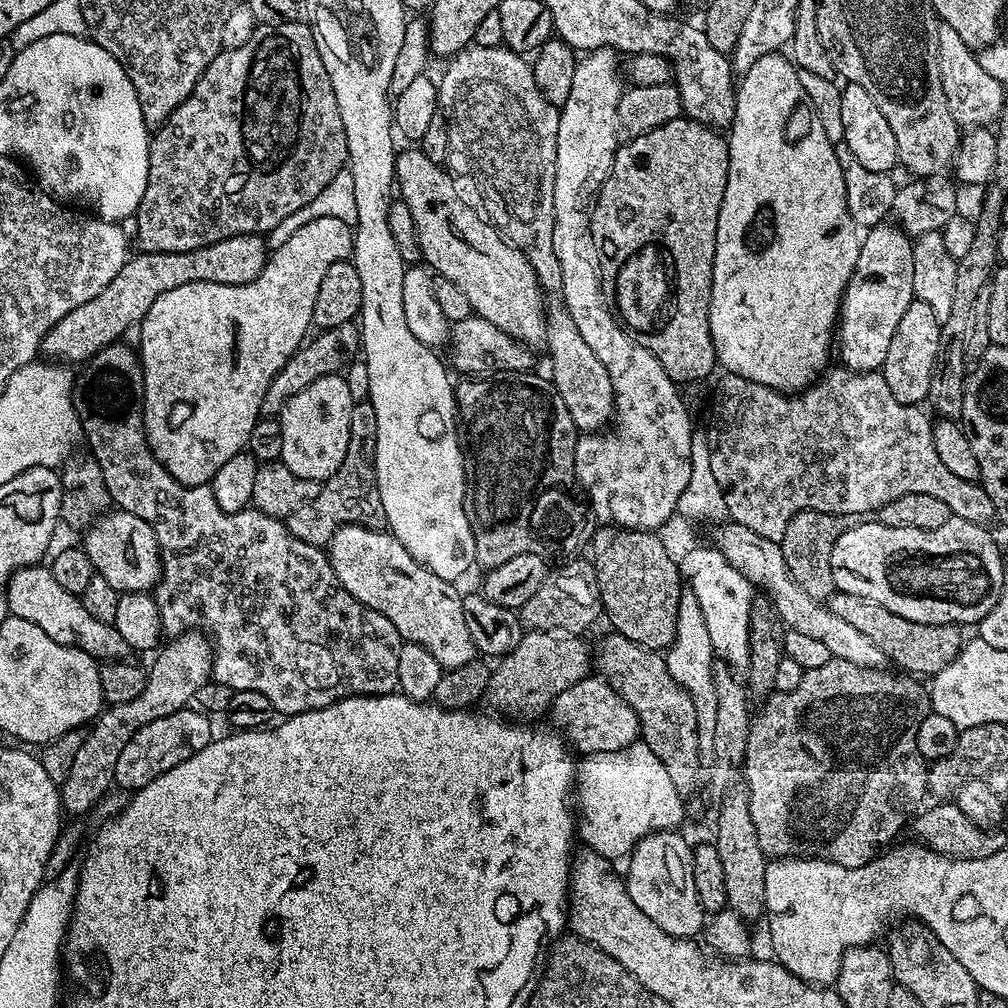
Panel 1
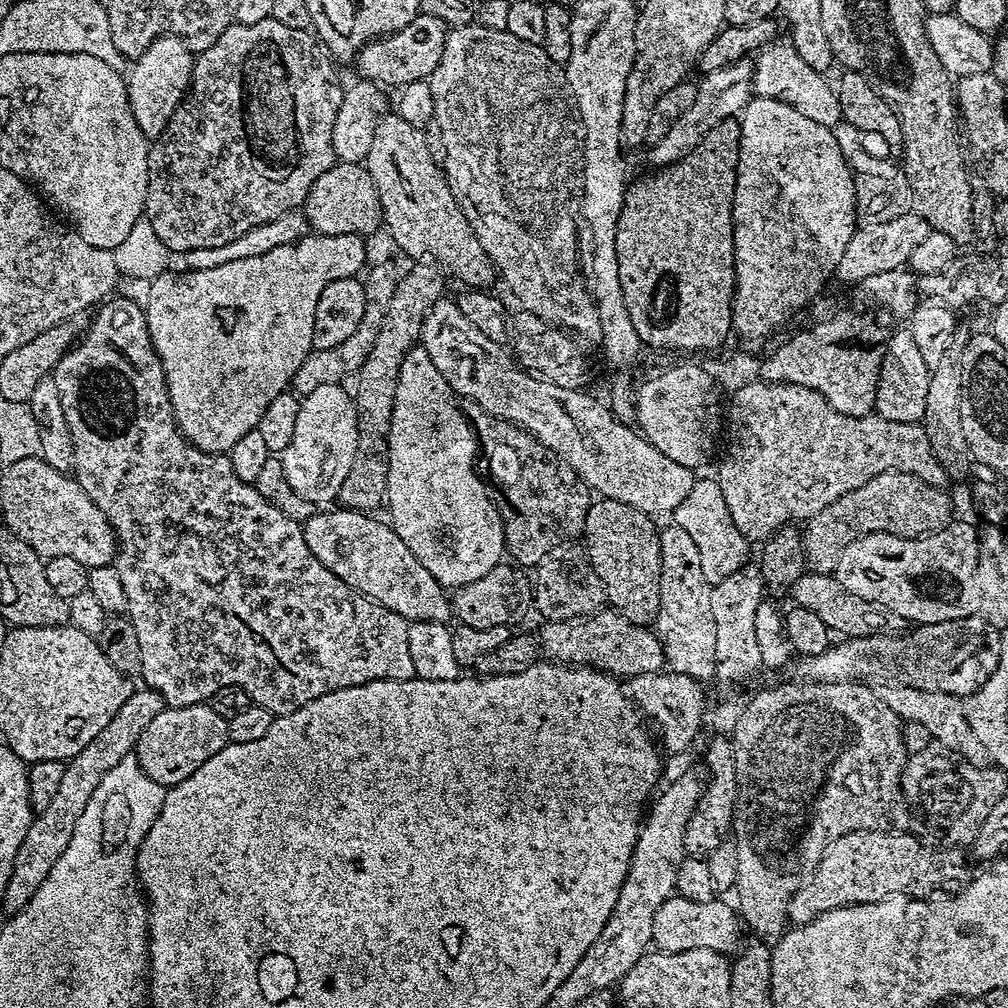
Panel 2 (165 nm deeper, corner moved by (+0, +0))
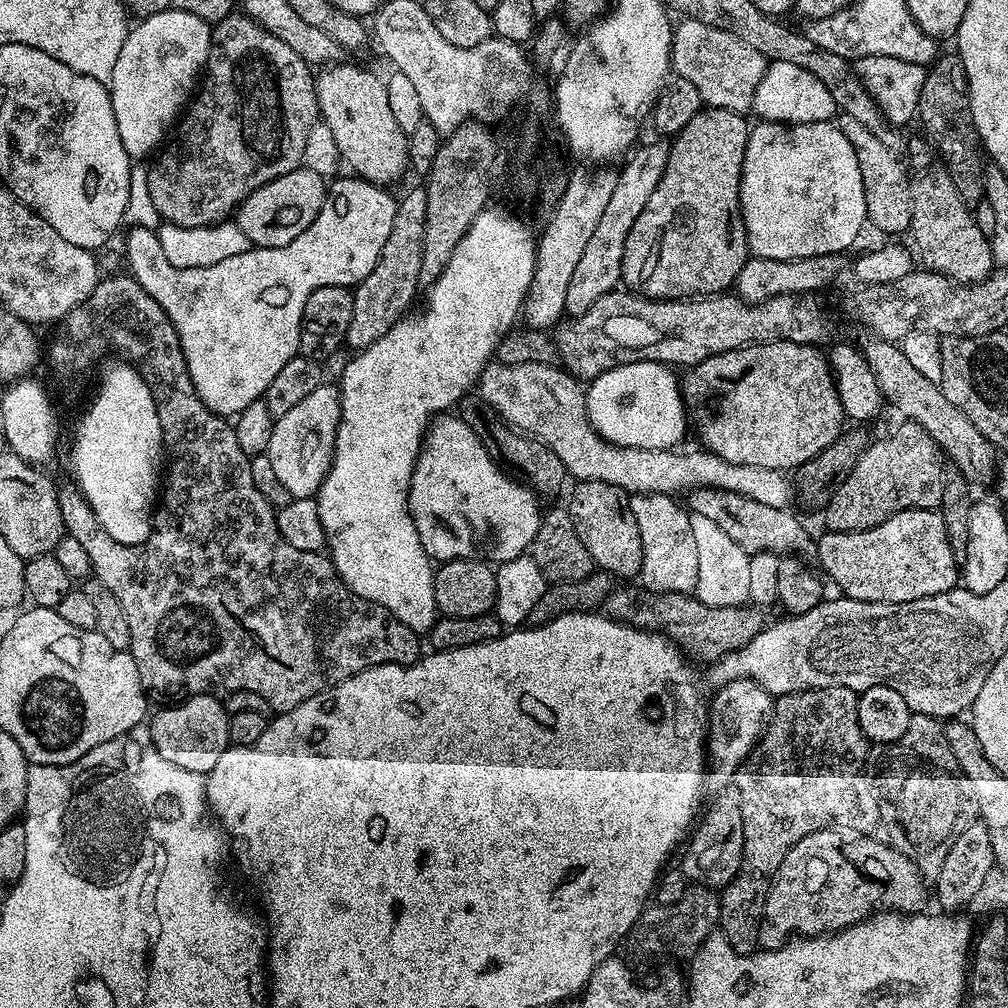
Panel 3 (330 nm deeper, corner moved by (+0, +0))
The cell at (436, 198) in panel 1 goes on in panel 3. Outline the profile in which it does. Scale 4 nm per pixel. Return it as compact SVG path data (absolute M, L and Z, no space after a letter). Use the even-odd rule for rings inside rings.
M336 62L325 67L324 72L315 77L316 81L316 107L319 119L330 130L330 134L336 143L336 150L341 161L349 164L351 171L359 179L369 180L371 184L381 186L392 186L392 183L404 172L404 167L408 164L410 149L408 137L398 126L394 118L394 112L390 110L390 94L387 83L383 79L379 80L372 72L367 72L364 68L358 68L354 64L344 64Z

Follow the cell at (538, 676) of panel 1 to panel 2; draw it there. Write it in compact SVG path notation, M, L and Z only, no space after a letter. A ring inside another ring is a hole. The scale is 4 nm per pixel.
M601 606L569 620L550 620L541 625L538 648L552 662L598 668L617 678L659 672L666 664L664 651L655 631L651 627L630 622L630 618L611 606Z

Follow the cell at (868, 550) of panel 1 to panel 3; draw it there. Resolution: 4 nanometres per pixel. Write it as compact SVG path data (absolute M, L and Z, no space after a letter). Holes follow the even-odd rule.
M915 508L894 514L873 528L861 532L823 533L816 545L816 556L824 567L823 575L833 580L850 600L865 600L875 604L901 604L927 596L937 596L949 592L958 584L958 561L946 534L946 522L939 511L931 508Z

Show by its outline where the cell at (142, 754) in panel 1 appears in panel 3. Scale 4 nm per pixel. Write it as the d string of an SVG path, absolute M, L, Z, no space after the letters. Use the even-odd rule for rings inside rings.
M192 694L179 702L172 702L169 708L161 712L153 711L150 716L152 745L166 758L166 762L174 762L174 766L182 766L182 770L190 770L207 774L214 770L218 758L230 747L228 738L228 717L230 715L223 703L216 701L212 694Z

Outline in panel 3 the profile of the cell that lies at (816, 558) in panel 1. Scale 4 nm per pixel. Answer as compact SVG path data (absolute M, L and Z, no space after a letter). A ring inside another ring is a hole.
M900 422L889 436L884 436L881 440L873 439L865 448L854 470L850 470L846 482L838 486L836 493L828 499L828 505L822 509L825 524L823 527L829 532L861 532L886 522L886 518L899 512L915 508L939 509L944 489L945 467L946 457L934 442L934 438L930 438L930 434L926 434L922 426Z

